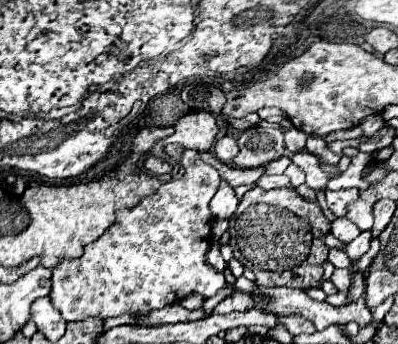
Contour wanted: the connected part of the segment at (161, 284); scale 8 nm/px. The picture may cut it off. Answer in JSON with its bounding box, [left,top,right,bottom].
[50,150,228,322]

